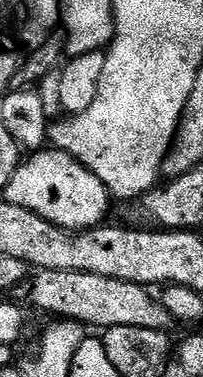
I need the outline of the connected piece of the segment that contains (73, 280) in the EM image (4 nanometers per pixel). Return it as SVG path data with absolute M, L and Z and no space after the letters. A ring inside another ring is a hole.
M39 270L34 273L33 279L30 281L31 284L31 300L40 308L43 312L48 312L51 318L62 318L64 321L78 321L83 326L89 326L92 324L93 327L99 328L98 330L106 330L113 326L141 326L145 330L161 330L167 332L172 327L173 321L169 310L165 310L165 306L158 299L155 300L150 296L148 289L141 284L134 284L133 282L121 282L117 278L101 278L101 274L81 274L80 272L70 272L69 270Z

